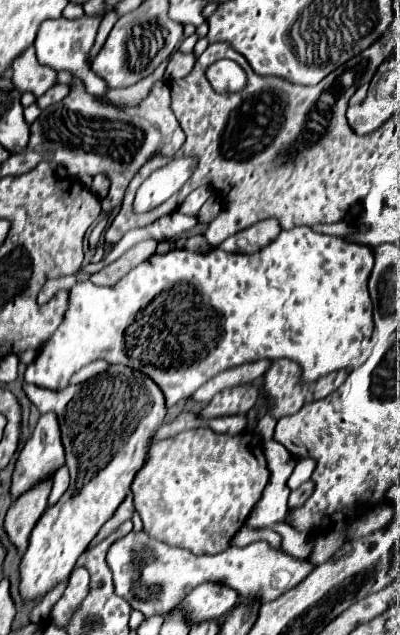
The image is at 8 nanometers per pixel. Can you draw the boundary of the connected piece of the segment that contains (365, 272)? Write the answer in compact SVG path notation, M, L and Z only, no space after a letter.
M298 226L289 230L282 230L268 246L255 252L255 254L231 254L215 248L209 254L197 254L189 250L169 250L167 254L153 254L139 266L135 266L127 276L123 276L115 286L95 286L89 280L87 282L77 282L69 290L69 306L67 314L57 328L57 332L43 344L37 360L27 366L25 372L25 382L47 388L47 390L63 390L69 386L69 380L75 372L79 372L83 366L91 364L93 360L107 360L109 364L125 364L129 368L135 368L143 374L147 374L155 384L161 386L161 392L165 396L165 404L173 406L175 402L189 398L199 386L203 386L209 378L215 374L241 366L245 362L255 362L255 360L275 360L275 358L289 358L301 366L301 382L309 384L319 380L321 376L331 374L333 370L339 368L359 368L371 354L371 336L373 336L373 306L371 298L367 294L367 278L373 270L373 250L369 246L361 246L355 242L345 242L343 238L327 236L327 234L317 234L307 226Z

